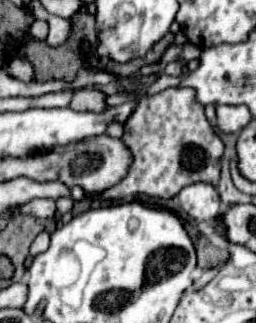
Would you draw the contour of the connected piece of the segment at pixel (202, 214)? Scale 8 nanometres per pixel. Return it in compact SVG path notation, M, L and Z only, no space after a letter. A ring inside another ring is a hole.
M196 182L178 194L182 210L194 220L214 220L220 214L220 194L214 184Z

